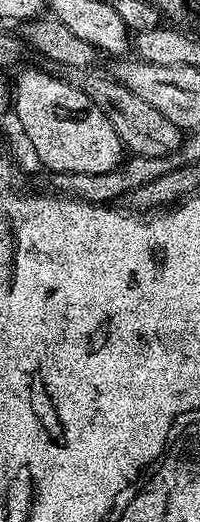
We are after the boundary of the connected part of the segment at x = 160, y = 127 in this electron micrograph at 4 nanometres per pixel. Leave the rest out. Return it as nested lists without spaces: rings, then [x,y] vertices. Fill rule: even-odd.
[[[60,63],[53,64],[53,74],[63,79],[68,85],[79,87],[88,98],[112,121],[112,129],[120,137],[123,148],[131,156],[143,155],[144,157],[160,157],[161,155],[173,155],[182,146],[184,138],[183,128],[177,127],[160,113],[160,109],[152,109],[148,101],[136,97],[132,89],[128,89],[117,79],[102,75],[93,75],[93,70],[87,68],[73,68],[72,65]]]

